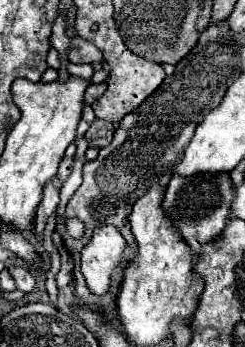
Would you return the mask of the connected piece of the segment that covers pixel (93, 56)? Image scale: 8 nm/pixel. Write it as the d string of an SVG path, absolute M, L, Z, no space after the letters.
M68 29L66 35L70 35L68 59L72 63L102 63L103 54L95 45L81 37L76 37L74 29Z

